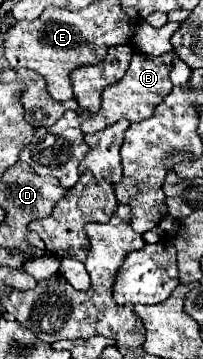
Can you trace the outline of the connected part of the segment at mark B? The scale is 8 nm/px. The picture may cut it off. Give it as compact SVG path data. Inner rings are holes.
M135 52L131 58L131 64L123 76L123 80L119 80L117 84L109 86L103 92L103 104L99 108L99 112L95 112L85 124L83 124L83 132L85 134L95 134L97 130L105 130L107 126L119 122L119 120L129 120L129 122L141 122L145 118L149 118L155 110L155 106L159 106L159 102L163 102L163 98L171 92L171 60L175 58L175 52L169 54L161 54L161 56L149 56L143 52Z

